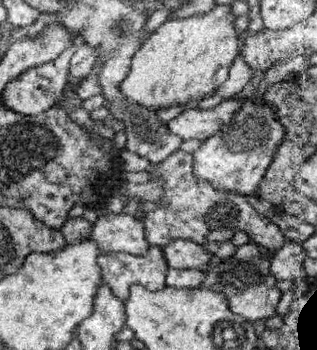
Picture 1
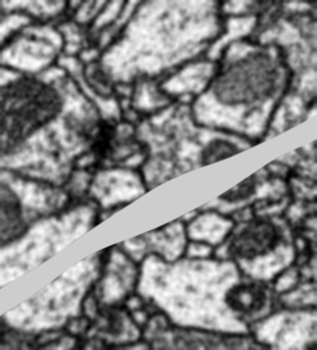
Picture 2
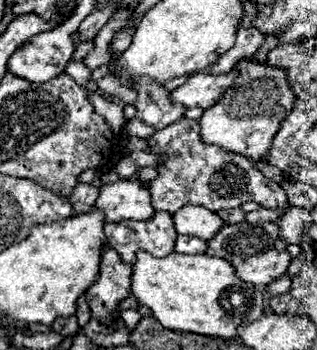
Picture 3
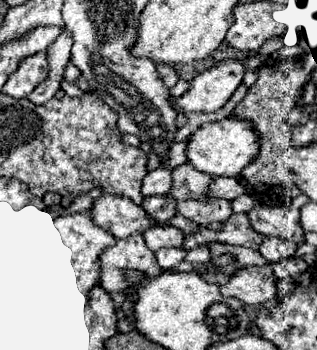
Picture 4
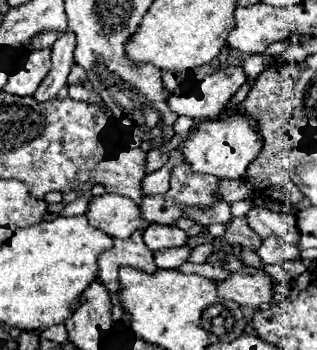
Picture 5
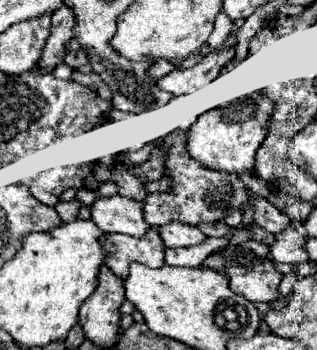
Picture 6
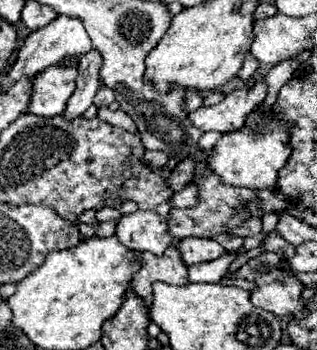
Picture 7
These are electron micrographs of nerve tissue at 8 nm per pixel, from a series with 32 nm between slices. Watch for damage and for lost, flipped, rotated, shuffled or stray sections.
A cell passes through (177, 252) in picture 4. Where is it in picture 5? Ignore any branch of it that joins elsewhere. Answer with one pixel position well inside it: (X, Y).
(168, 259)

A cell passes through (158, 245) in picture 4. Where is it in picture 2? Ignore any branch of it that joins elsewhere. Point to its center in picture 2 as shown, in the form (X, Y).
(210, 227)

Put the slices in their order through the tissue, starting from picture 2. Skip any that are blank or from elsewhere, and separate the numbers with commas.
2, 3, 1, 6, 7, 5, 4

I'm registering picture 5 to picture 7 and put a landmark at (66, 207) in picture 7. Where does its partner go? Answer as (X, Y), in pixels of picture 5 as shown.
(35, 185)

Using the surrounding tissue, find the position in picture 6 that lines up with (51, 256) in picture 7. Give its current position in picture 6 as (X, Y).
(29, 239)

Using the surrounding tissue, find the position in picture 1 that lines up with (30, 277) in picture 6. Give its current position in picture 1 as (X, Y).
(30, 290)

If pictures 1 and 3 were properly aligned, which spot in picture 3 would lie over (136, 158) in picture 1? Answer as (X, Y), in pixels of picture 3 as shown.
(144, 125)

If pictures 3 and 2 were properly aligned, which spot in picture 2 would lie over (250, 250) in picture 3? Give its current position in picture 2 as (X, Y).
(258, 248)

